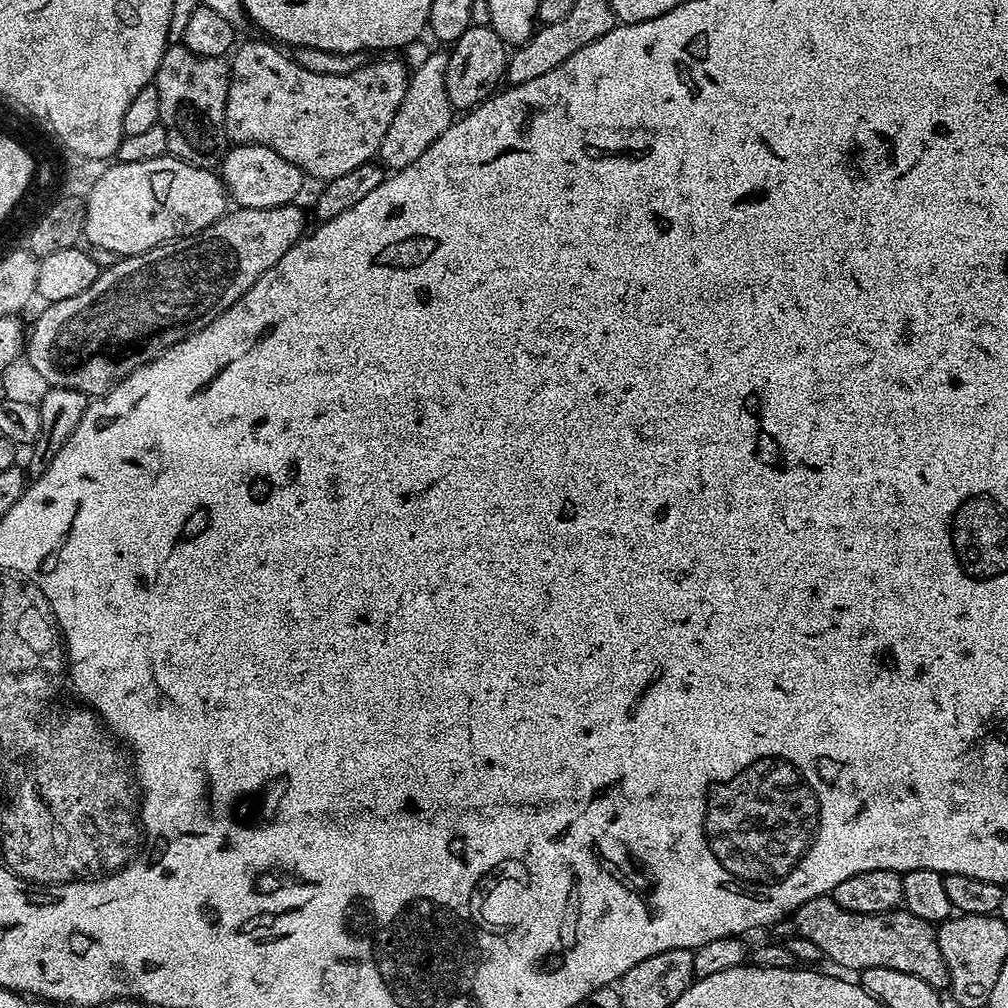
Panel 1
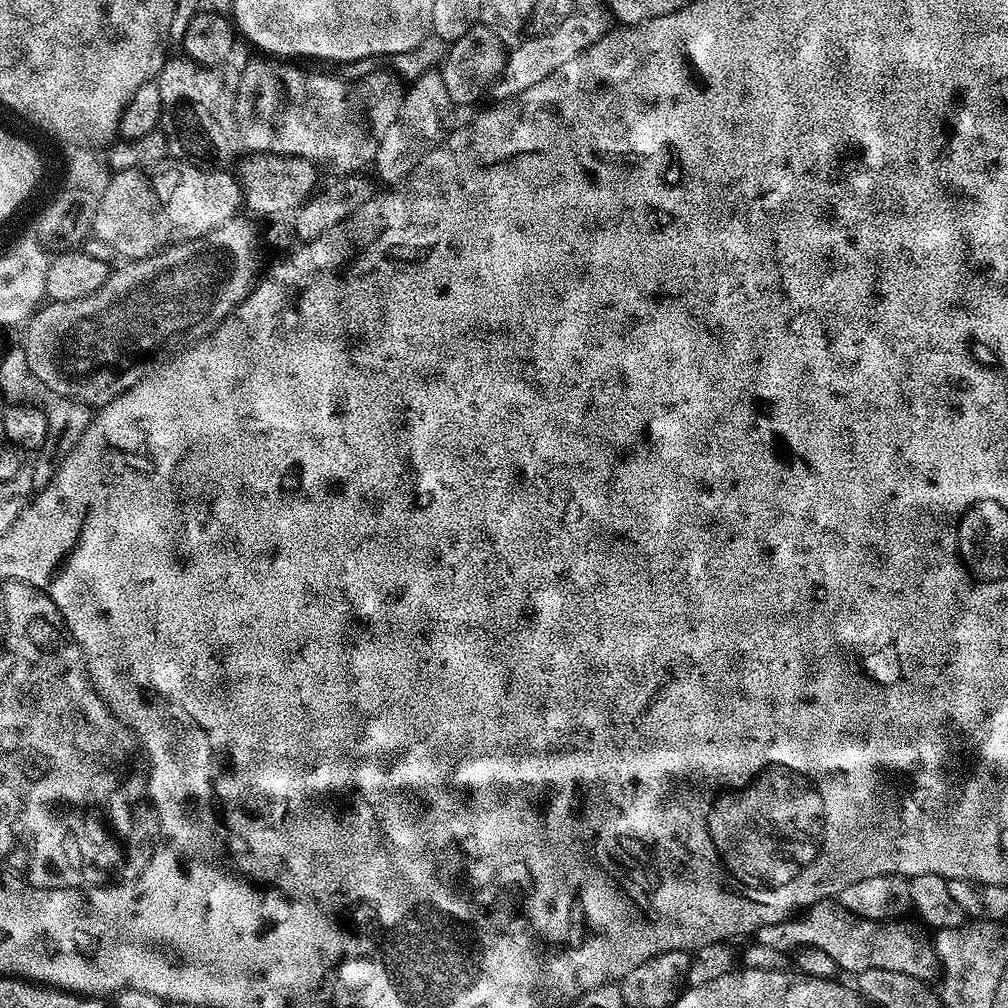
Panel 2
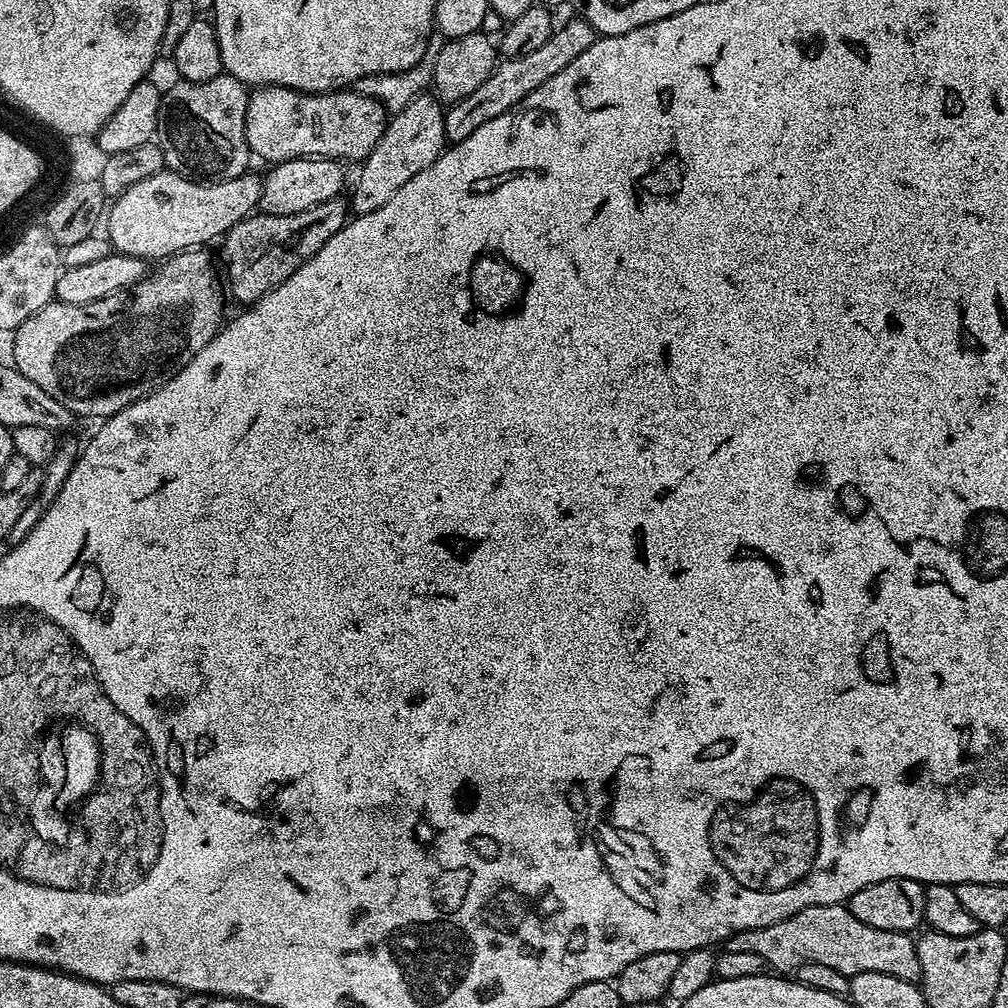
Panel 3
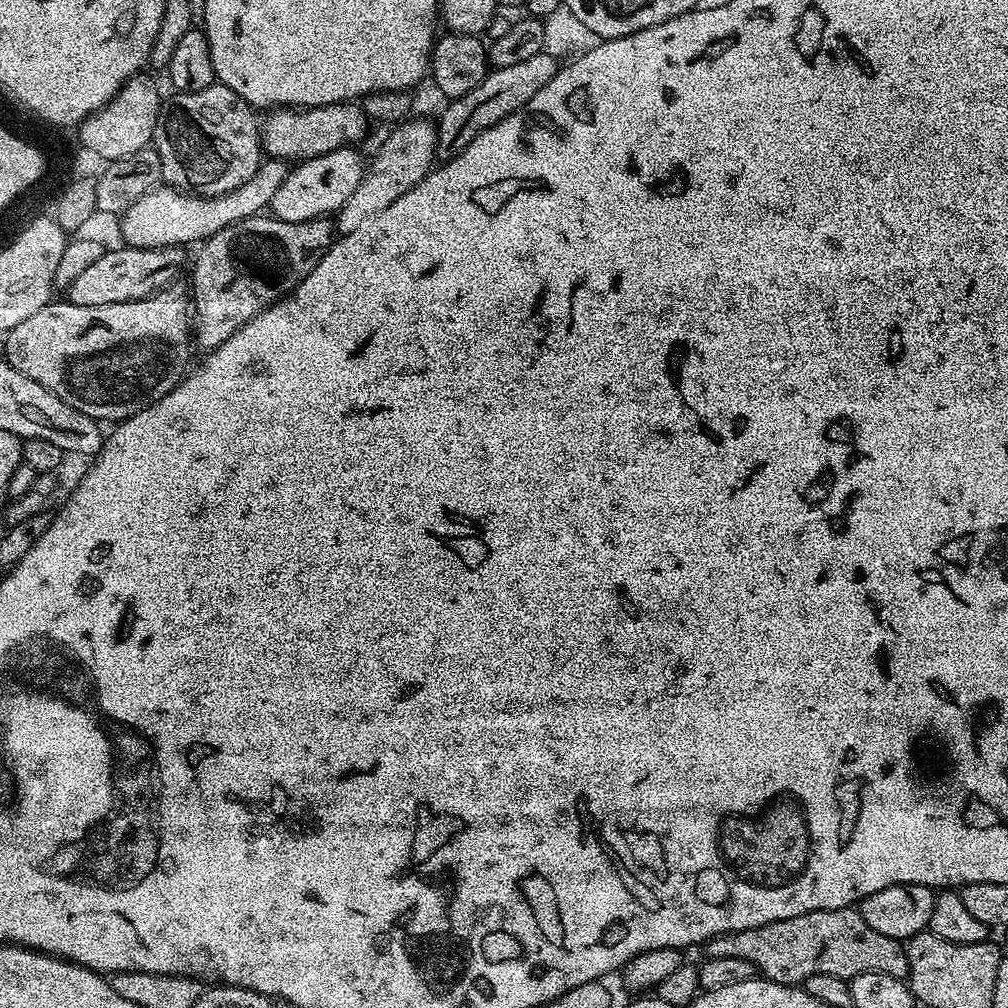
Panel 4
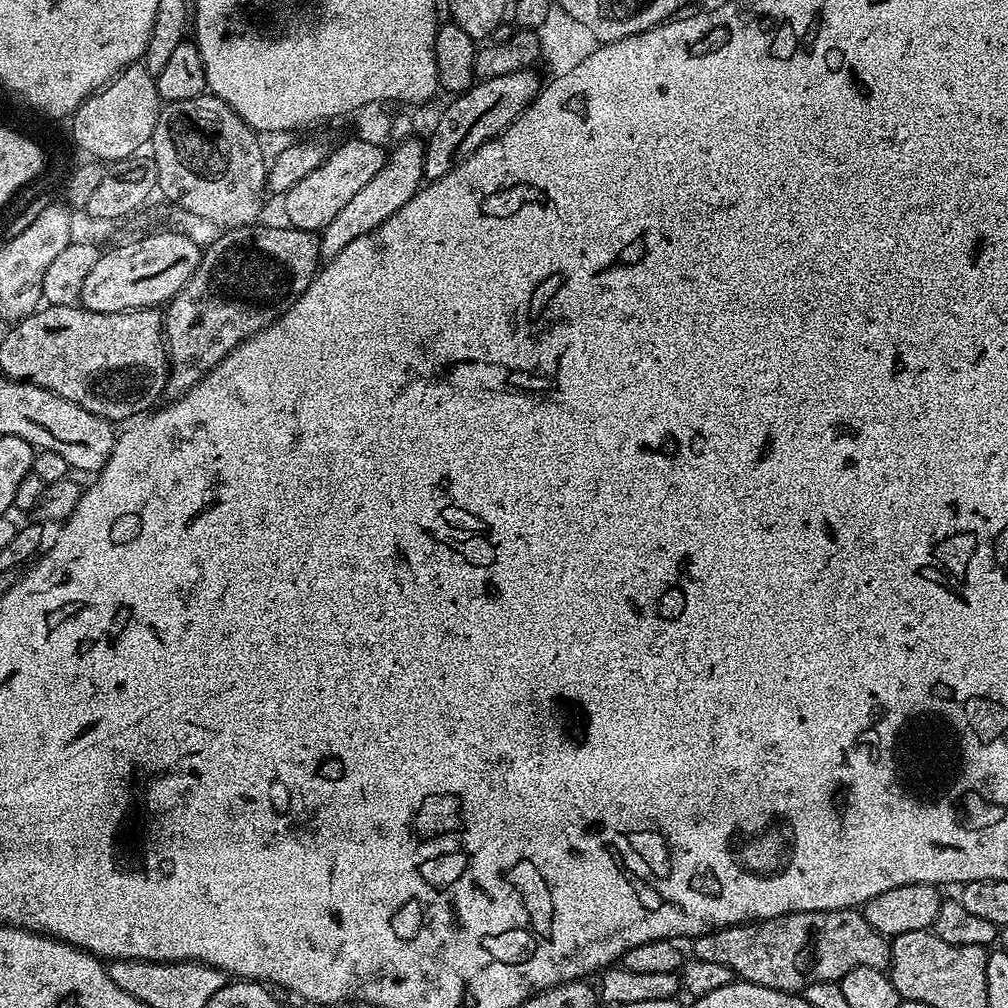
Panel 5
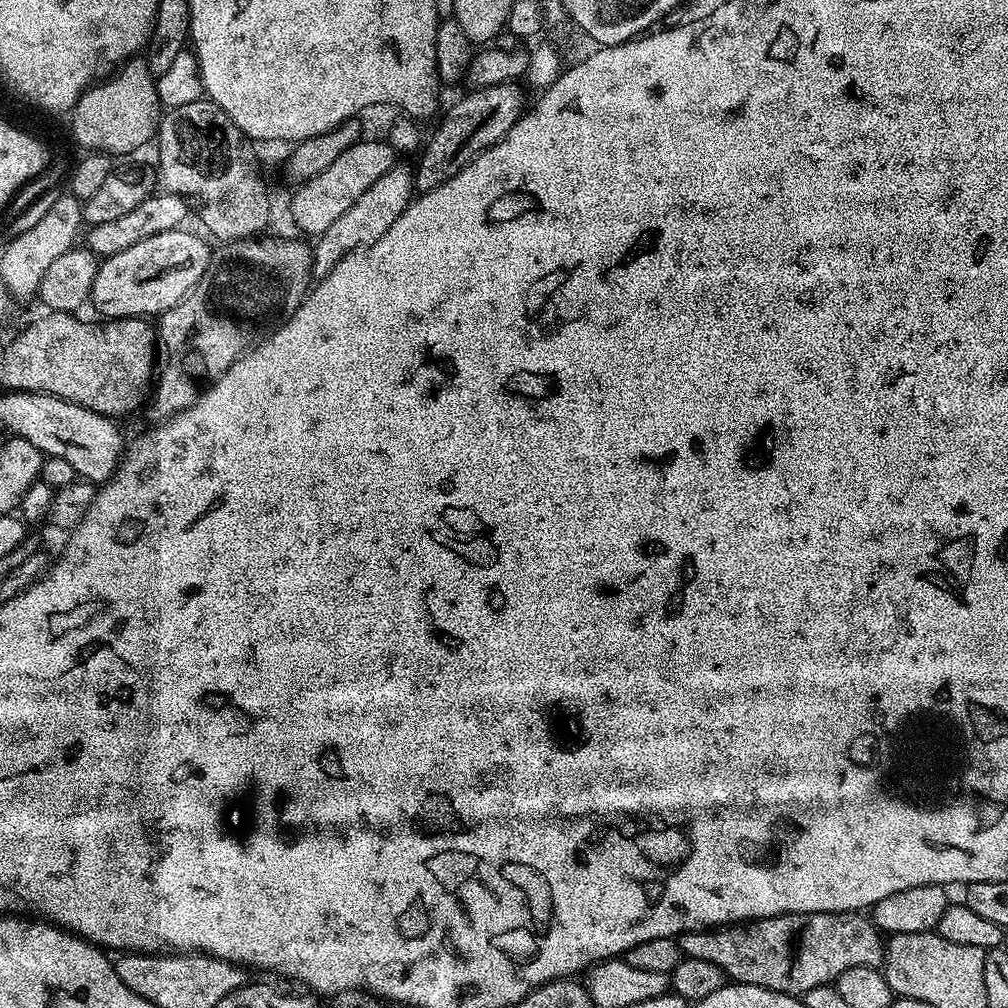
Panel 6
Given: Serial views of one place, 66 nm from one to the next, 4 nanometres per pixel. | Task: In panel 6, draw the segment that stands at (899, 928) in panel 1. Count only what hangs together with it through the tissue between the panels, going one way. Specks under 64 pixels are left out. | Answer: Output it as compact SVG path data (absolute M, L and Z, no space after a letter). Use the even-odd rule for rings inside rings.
M791 912L781 916L771 916L761 920L750 920L738 924L726 924L723 926L713 926L711 928L699 928L697 932L686 932L679 937L678 943L680 951L687 958L702 958L702 962L708 962L710 966L716 966L724 973L729 981L737 984L749 984L750 986L762 986L766 990L784 992L787 996L803 997L806 990L814 990L814 986L832 984L846 970L854 970L854 966L866 966L867 968L880 968L884 963L884 945L882 933L867 915L860 912Z

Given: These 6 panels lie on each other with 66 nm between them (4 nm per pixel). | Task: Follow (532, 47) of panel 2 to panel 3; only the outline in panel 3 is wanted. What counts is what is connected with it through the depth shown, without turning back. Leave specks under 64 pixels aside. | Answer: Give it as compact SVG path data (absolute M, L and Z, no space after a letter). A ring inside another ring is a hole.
M587 19L572 20L565 28L557 27L550 39L542 42L542 46L538 46L532 52L497 63L495 70L492 71L492 76L486 78L486 82L482 82L482 86L478 86L478 90L474 90L474 94L470 94L464 100L455 101L447 109L444 117L445 137L452 142L464 140L474 130L478 130L478 126L482 126L482 122L490 122L490 118L498 118L498 114L502 114L513 104L527 98L542 82L549 80L578 54L582 54L582 50L589 48L598 38L596 31L597 29L589 24Z

